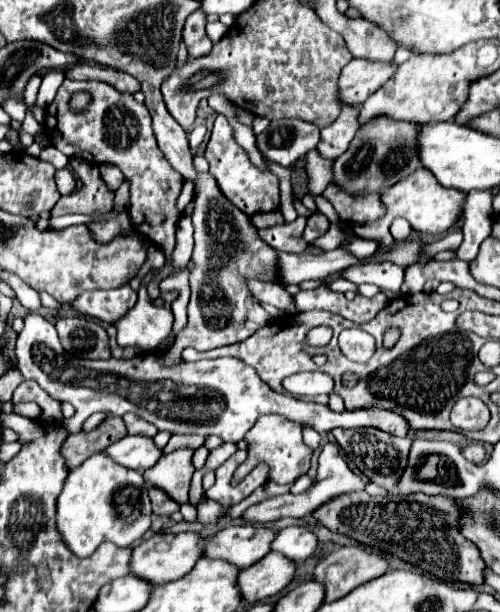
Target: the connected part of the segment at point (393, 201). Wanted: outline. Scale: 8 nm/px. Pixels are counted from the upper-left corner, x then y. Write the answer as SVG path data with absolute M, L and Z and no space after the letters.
M419 168L417 172L413 172L409 178L403 178L401 182L397 182L395 186L391 186L389 190L383 192L383 204L387 206L387 214L371 224L363 224L363 226L355 226L355 234L361 238L373 238L381 242L381 248L387 250L393 246L393 236L389 232L389 226L395 218L403 216L411 222L411 228L421 232L421 234L443 234L449 228L453 228L453 224L461 218L463 214L463 206L465 206L467 194L461 190L453 190L453 188L445 188L437 182L437 178L433 178L431 170Z

